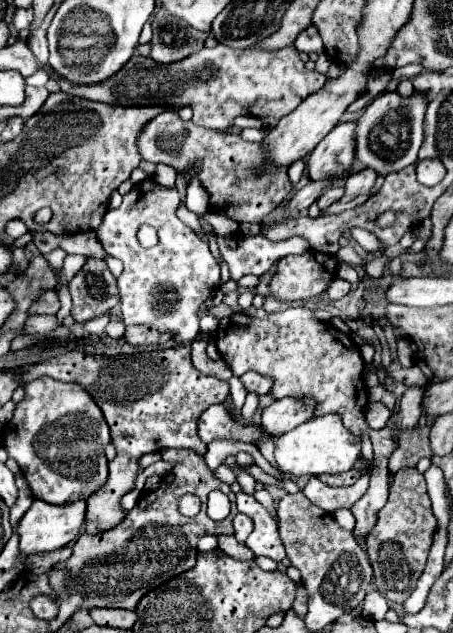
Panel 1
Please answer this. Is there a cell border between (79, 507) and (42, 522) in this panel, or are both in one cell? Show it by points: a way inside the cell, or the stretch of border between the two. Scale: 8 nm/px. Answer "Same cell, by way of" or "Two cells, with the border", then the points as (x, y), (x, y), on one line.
Same cell, by way of (67, 528)

